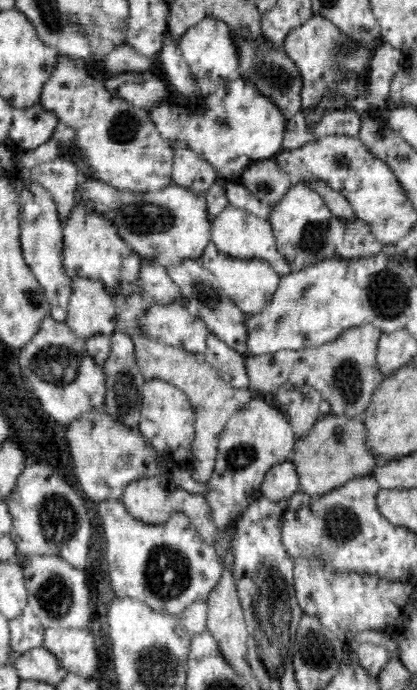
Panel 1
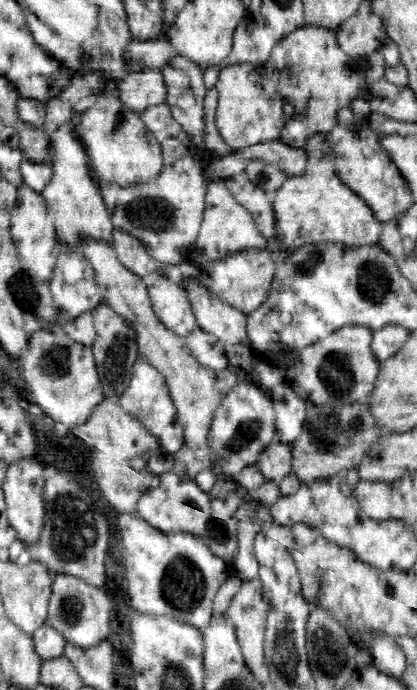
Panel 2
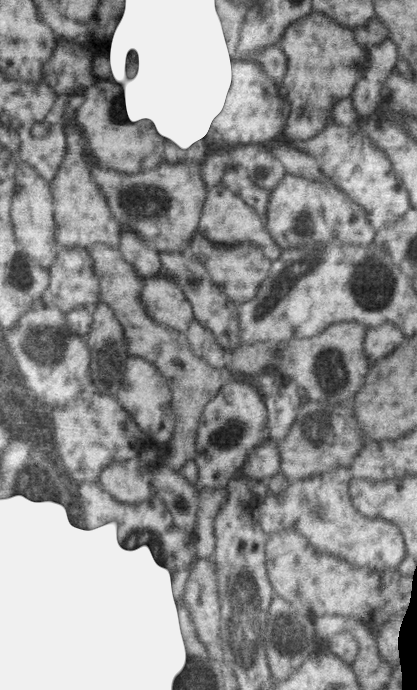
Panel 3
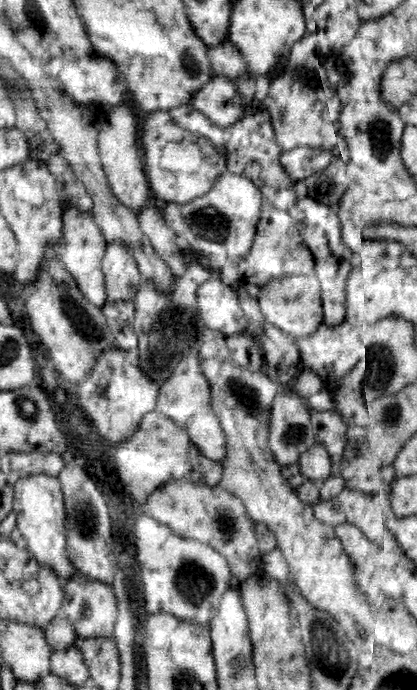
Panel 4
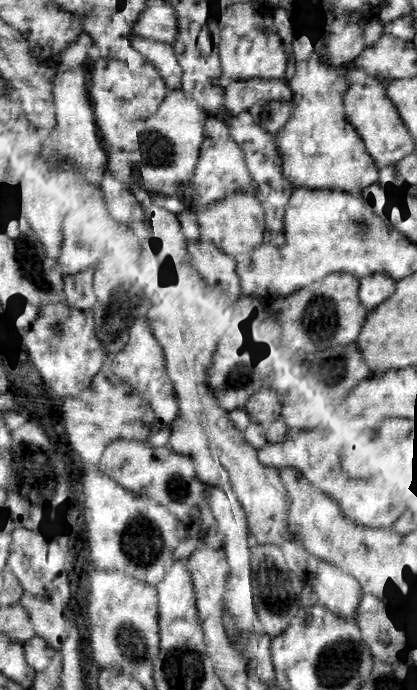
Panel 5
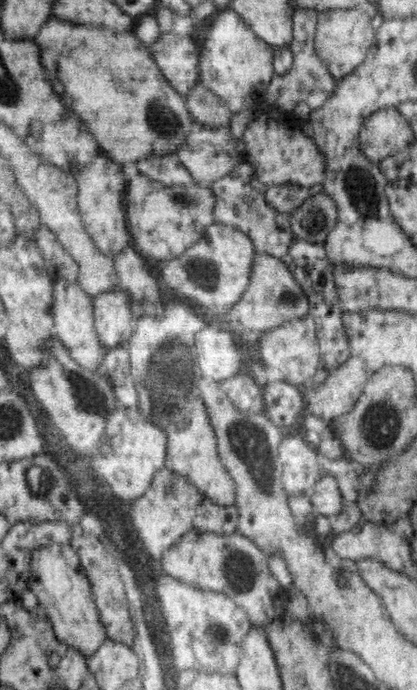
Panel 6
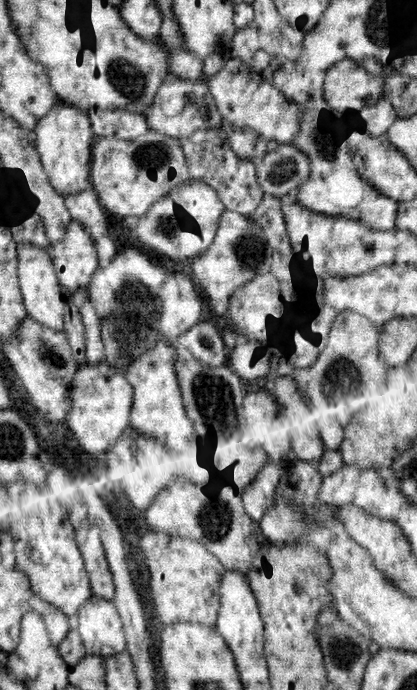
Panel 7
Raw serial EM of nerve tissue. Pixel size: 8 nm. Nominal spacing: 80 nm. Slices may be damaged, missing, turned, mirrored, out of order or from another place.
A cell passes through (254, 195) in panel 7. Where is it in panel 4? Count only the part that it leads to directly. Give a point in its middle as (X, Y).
(253, 153)

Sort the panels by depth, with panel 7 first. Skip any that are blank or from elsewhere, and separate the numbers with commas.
7, 6, 4, 5, 2, 3, 1

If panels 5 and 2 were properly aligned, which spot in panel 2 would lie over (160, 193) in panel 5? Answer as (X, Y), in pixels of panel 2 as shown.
(170, 259)

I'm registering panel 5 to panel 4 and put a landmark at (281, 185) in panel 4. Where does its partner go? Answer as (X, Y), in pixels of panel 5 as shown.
(230, 111)

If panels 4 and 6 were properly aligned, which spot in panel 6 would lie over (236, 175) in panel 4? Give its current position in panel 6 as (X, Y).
(218, 224)

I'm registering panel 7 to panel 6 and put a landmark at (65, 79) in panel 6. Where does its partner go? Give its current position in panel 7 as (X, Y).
(26, 34)

